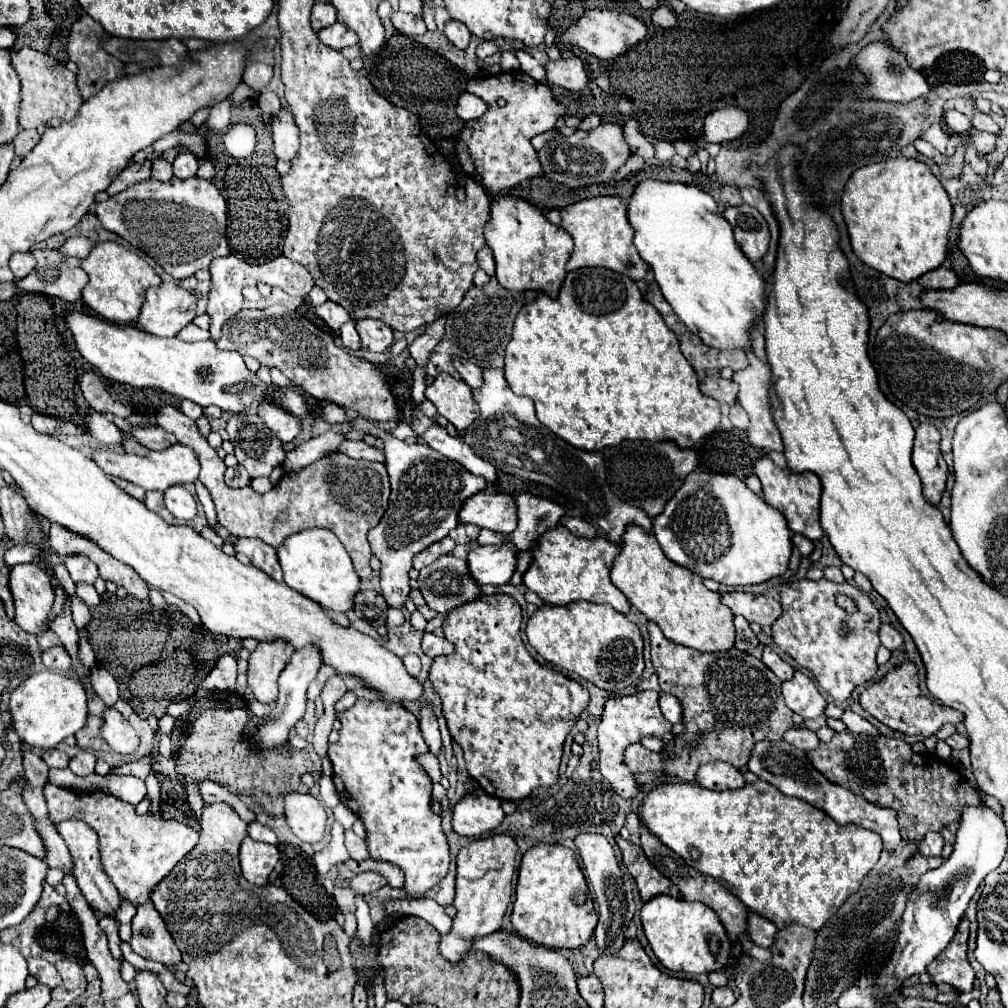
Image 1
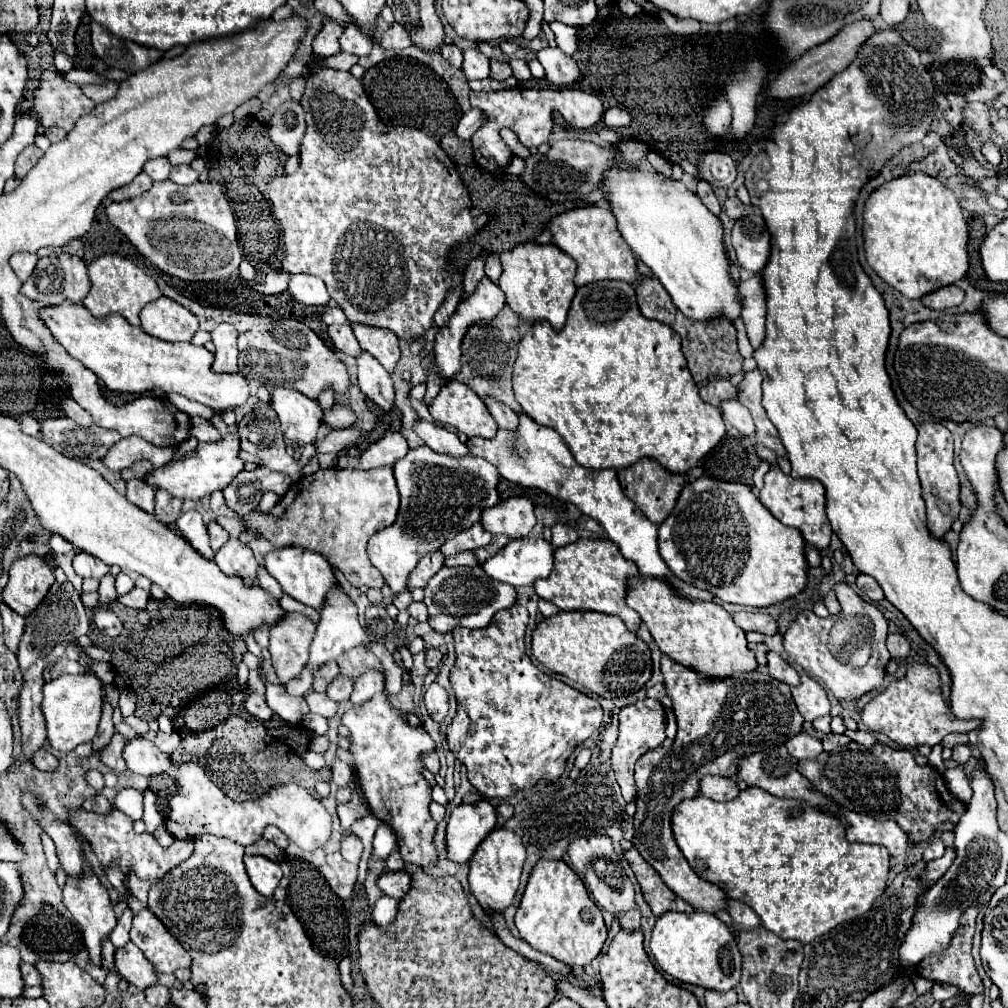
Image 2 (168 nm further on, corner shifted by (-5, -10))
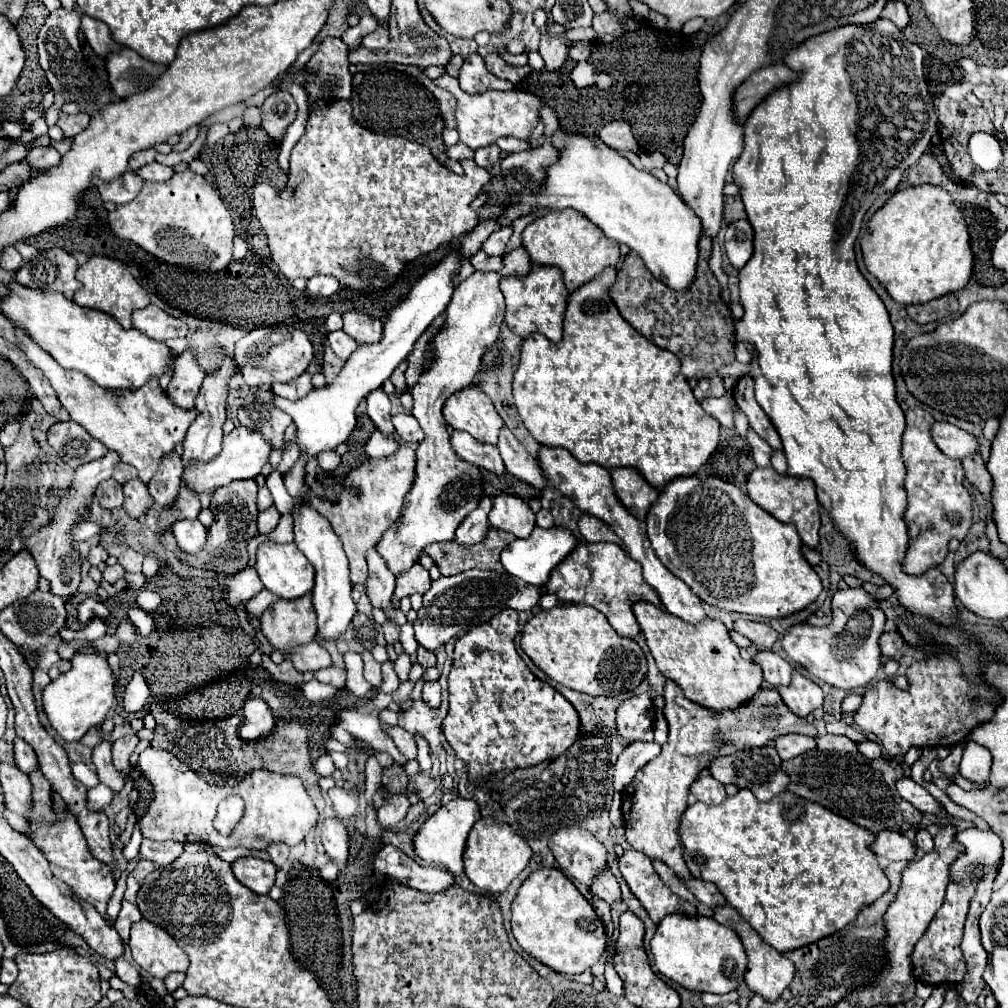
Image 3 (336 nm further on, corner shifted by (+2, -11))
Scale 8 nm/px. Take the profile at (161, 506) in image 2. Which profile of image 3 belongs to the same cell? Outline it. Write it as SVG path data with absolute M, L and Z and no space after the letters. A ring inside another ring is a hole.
M168 452L158 472L148 482L148 492L158 506L172 506L176 502L176 494L180 492L180 478L182 478L182 458L176 452Z

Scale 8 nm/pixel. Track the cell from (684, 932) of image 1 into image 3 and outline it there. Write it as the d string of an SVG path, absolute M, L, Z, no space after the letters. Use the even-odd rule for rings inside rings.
M668 914L658 924L650 942L650 950L654 954L654 964L662 976L694 992L728 994L736 990L744 978L746 954L742 942L734 930L718 924L714 918Z

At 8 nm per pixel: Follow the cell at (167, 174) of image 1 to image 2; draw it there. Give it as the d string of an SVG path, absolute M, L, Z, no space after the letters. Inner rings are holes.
M157 157L157 159L149 159L149 161L143 165L143 171L145 171L153 181L163 181L163 179L169 177L171 165L169 165L169 159L167 159L167 157Z

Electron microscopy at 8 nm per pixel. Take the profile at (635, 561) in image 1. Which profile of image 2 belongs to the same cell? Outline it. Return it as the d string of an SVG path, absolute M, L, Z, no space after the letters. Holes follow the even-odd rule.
M643 577L631 579L627 605L641 615L663 655L707 679L727 679L735 673L757 669L757 659L747 647L745 631L735 625L733 617L719 603L681 599L661 579Z

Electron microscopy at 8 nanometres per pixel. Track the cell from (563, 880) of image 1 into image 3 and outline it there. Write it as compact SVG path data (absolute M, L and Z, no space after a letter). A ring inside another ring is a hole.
M540 868L524 880L512 902L512 934L530 956L562 974L588 970L606 946L602 920L558 868Z

